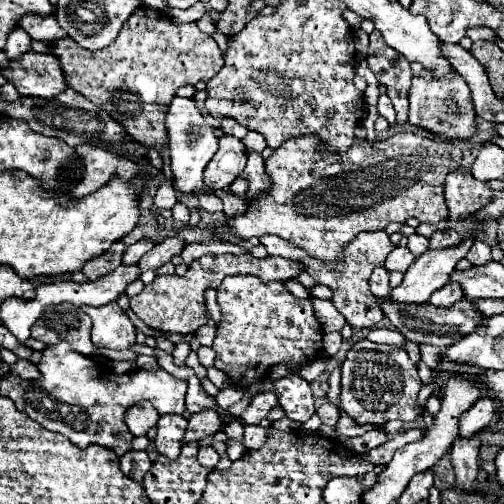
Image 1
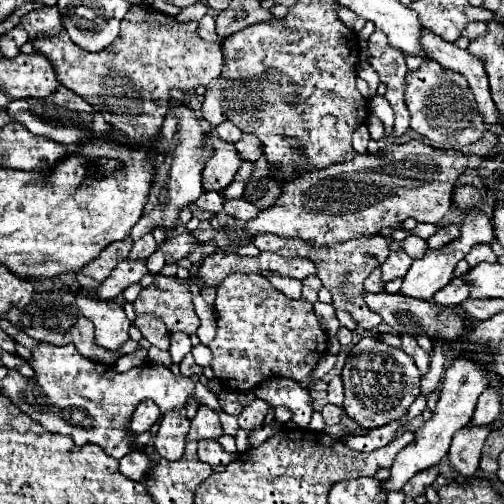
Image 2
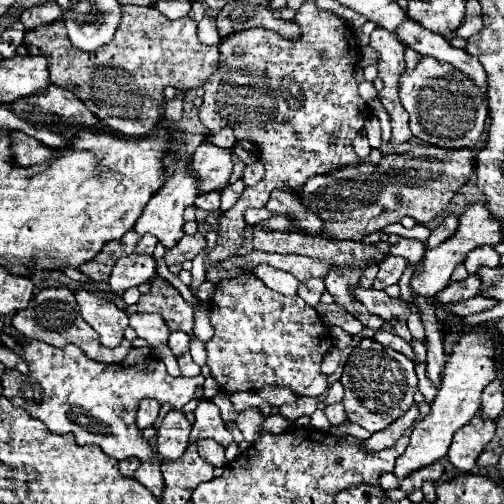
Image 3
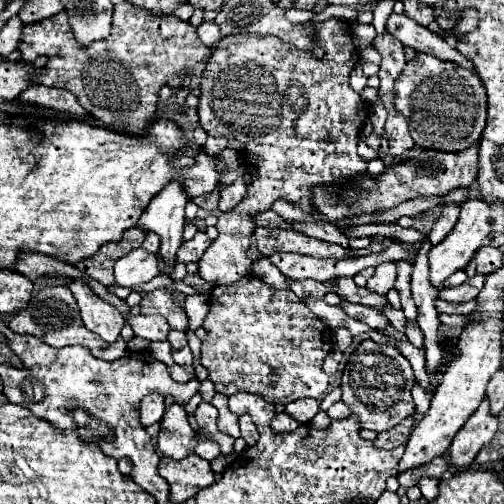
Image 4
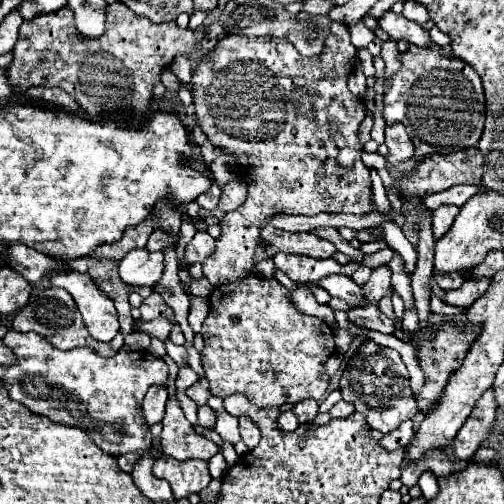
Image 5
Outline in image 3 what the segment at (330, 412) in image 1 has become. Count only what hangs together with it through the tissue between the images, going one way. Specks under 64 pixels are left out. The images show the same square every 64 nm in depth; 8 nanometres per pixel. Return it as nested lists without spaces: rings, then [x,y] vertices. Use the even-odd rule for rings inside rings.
[[[330,404],[330,406],[326,406],[326,408],[324,408],[324,412],[326,412],[326,416],[328,416],[328,422],[330,422],[330,424],[342,424],[342,422],[346,422],[346,420],[348,420],[342,404]]]

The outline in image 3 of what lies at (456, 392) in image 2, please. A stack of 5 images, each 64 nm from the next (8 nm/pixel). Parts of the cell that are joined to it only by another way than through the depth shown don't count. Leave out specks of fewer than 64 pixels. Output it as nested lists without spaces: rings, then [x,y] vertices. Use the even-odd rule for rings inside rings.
[[[470,332],[466,334],[456,346],[454,352],[448,358],[448,364],[444,368],[444,376],[438,388],[438,394],[432,402],[432,410],[426,418],[422,418],[416,428],[410,434],[410,444],[404,450],[404,454],[396,460],[394,474],[400,480],[410,476],[412,472],[442,460],[448,452],[448,446],[452,442],[452,436],[458,428],[468,424],[472,416],[480,408],[480,394],[484,386],[488,386],[496,378],[496,366],[494,366],[494,350],[492,350],[492,340],[488,332]]]

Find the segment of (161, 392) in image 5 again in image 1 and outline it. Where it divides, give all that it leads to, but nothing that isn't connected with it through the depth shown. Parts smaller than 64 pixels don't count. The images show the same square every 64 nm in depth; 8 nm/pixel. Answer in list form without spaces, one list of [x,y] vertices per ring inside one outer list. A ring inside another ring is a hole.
[[[144,402],[144,404],[136,404],[136,406],[128,408],[126,426],[130,428],[130,432],[134,436],[146,436],[148,430],[156,426],[158,418],[160,418],[158,410],[150,402]]]

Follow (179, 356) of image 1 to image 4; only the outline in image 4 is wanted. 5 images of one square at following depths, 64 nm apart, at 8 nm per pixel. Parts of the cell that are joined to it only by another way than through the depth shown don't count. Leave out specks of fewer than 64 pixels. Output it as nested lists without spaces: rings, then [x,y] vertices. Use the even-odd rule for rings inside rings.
[[[170,330],[168,334],[168,342],[174,350],[180,350],[184,346],[188,346],[188,340],[186,340],[186,332],[178,332],[178,330]]]

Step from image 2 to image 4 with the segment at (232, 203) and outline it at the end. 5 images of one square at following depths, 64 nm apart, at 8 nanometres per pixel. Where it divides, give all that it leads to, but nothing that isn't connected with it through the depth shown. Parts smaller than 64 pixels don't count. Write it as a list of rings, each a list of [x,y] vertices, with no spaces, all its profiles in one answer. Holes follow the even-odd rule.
[[[268,210],[268,212],[258,212],[256,216],[252,216],[252,222],[256,226],[276,226],[276,228],[290,228],[286,220],[282,220],[276,212]]]

